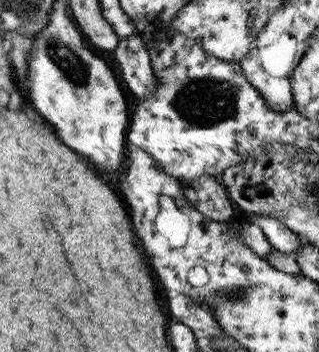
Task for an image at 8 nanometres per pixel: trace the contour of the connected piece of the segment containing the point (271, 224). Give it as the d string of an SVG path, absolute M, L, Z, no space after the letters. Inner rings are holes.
M259 214L259 221L260 230L273 248L296 256L303 241L297 233L267 214Z

